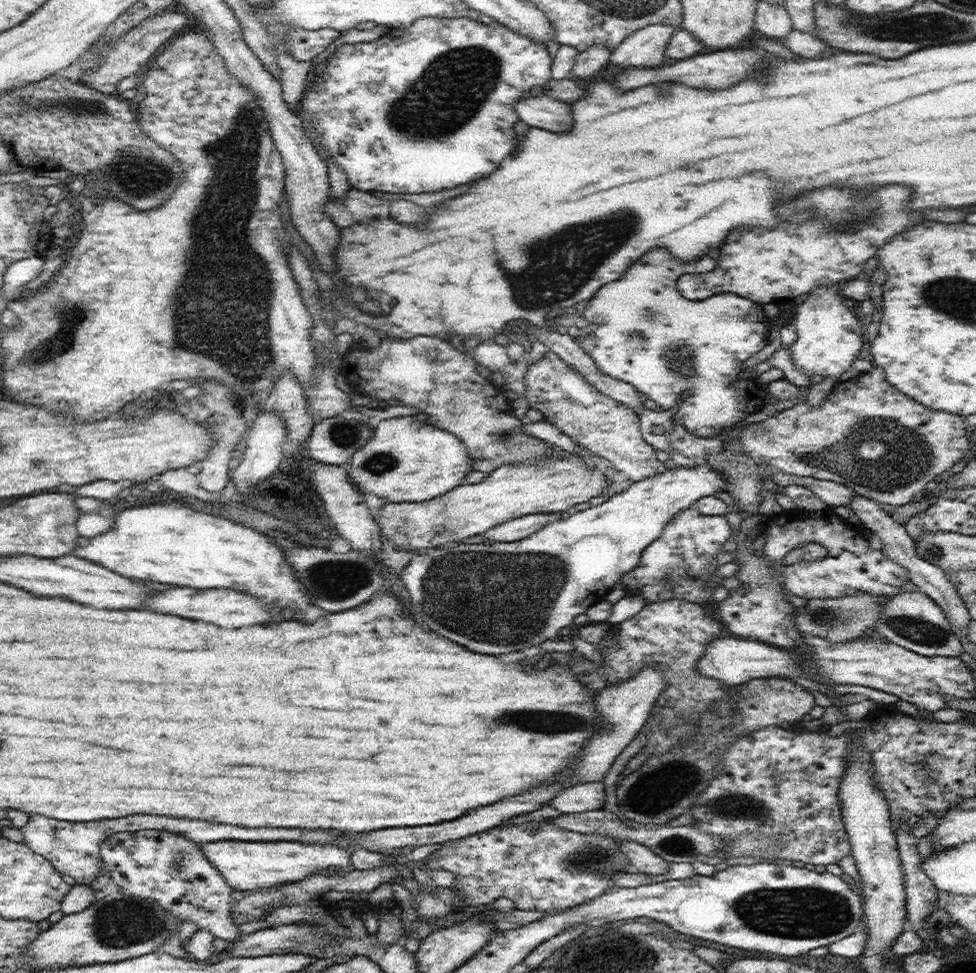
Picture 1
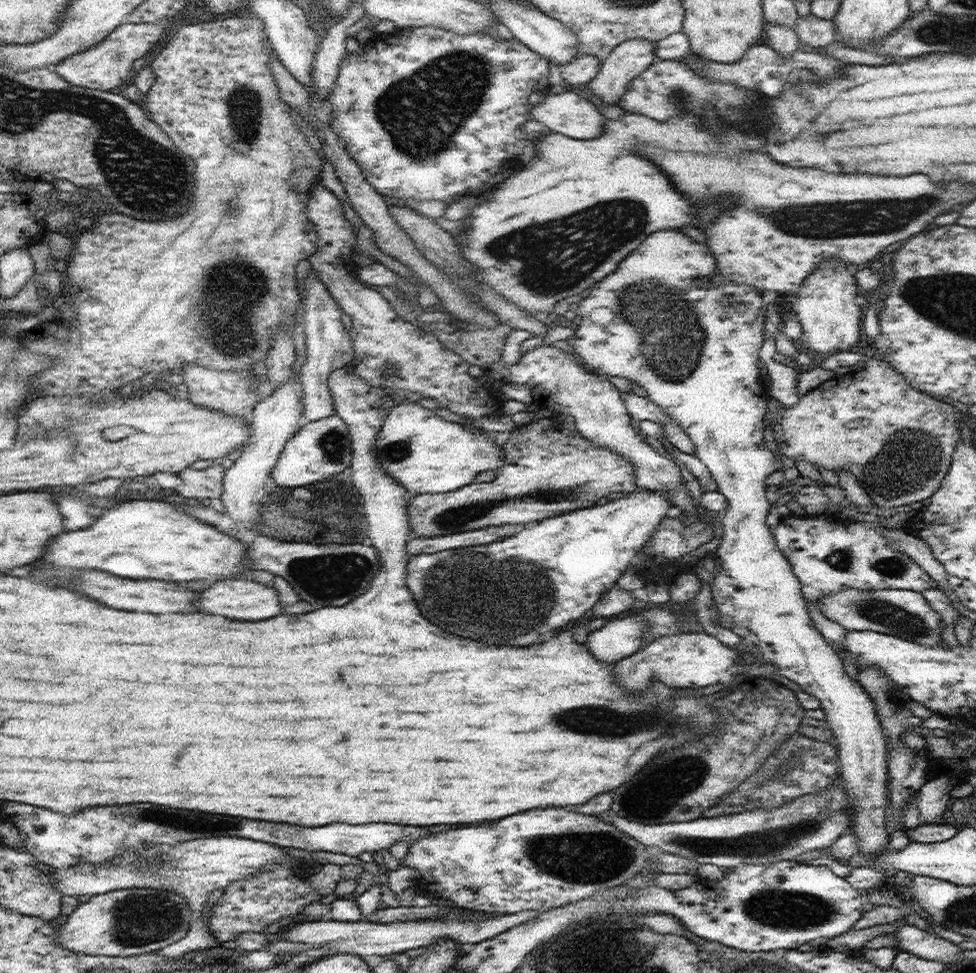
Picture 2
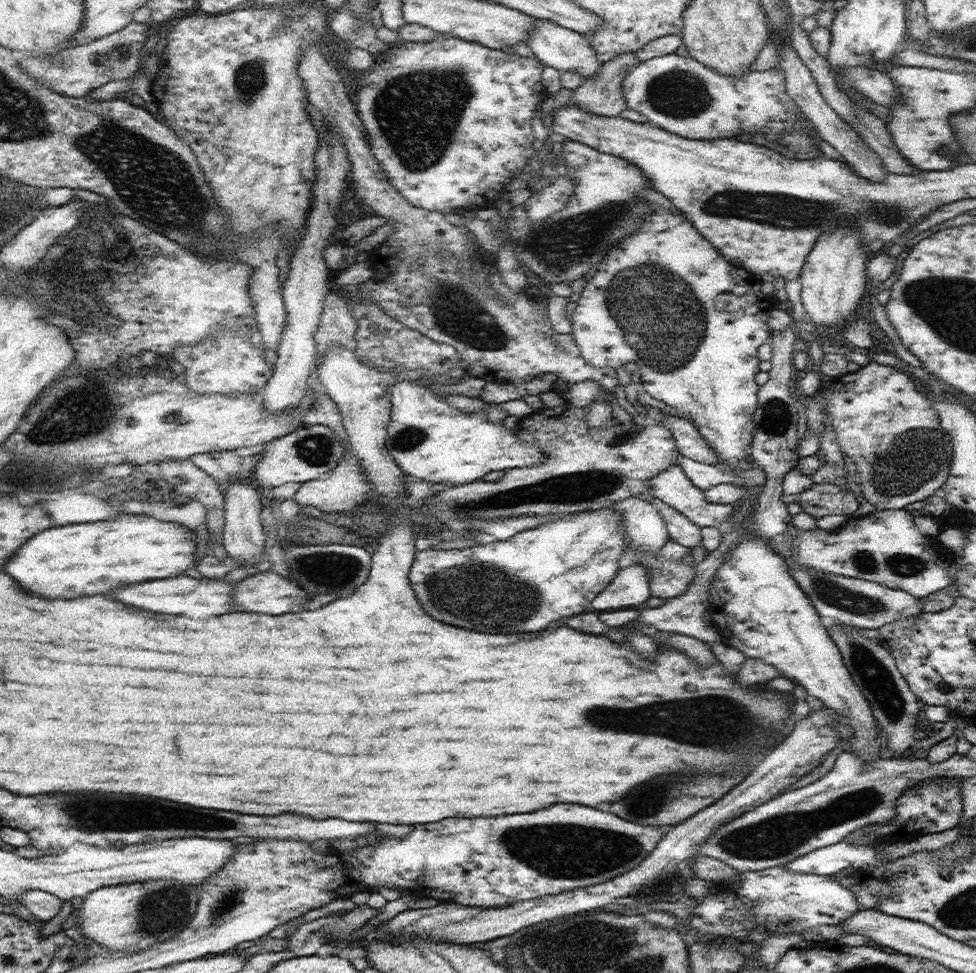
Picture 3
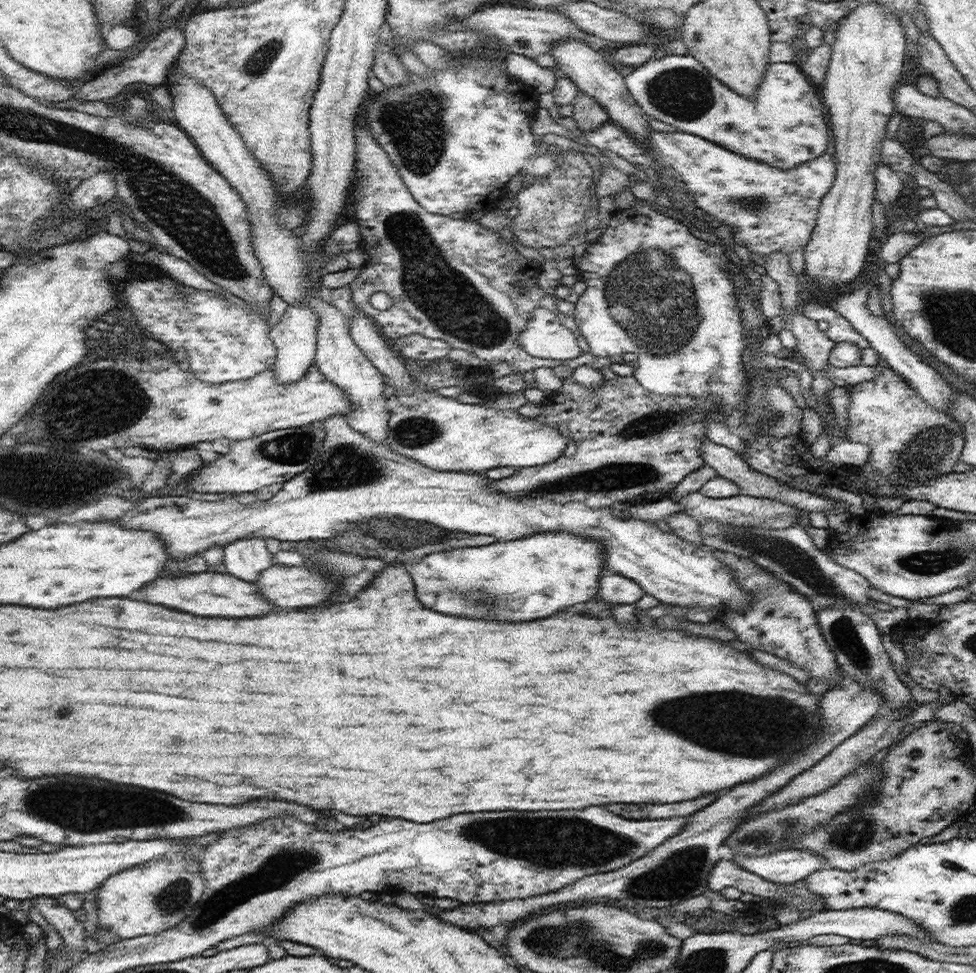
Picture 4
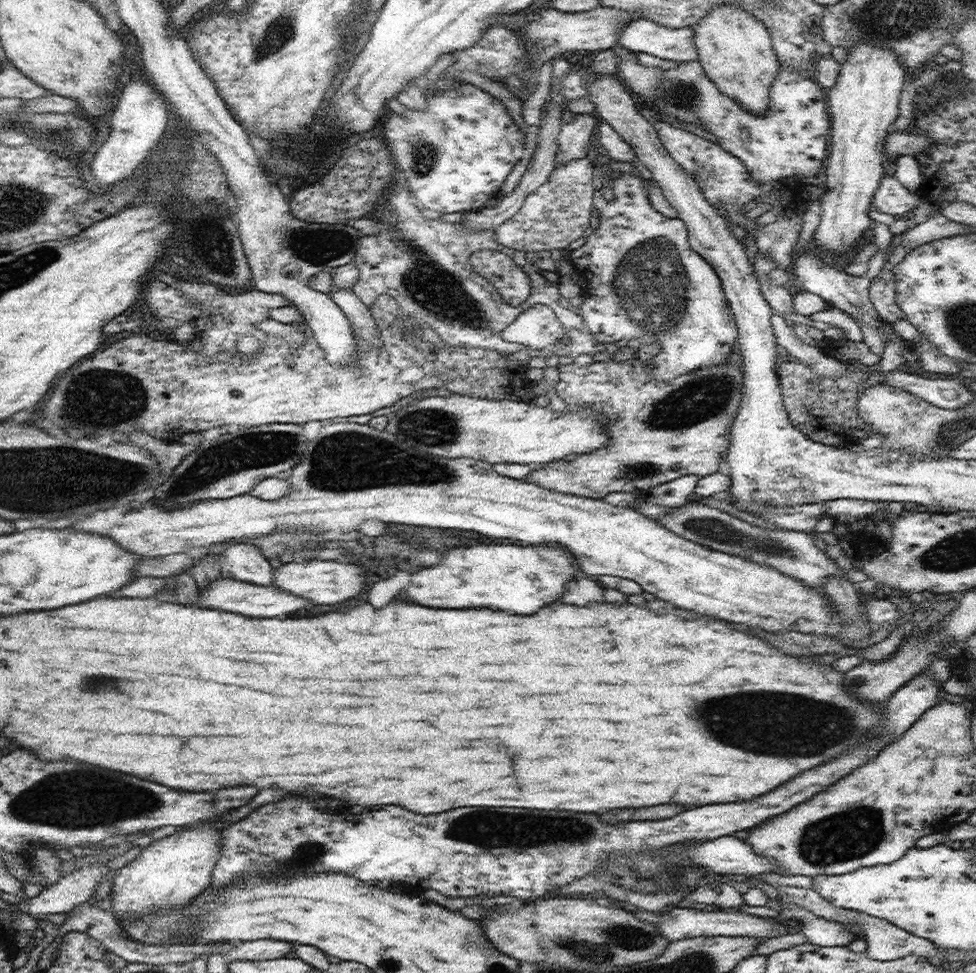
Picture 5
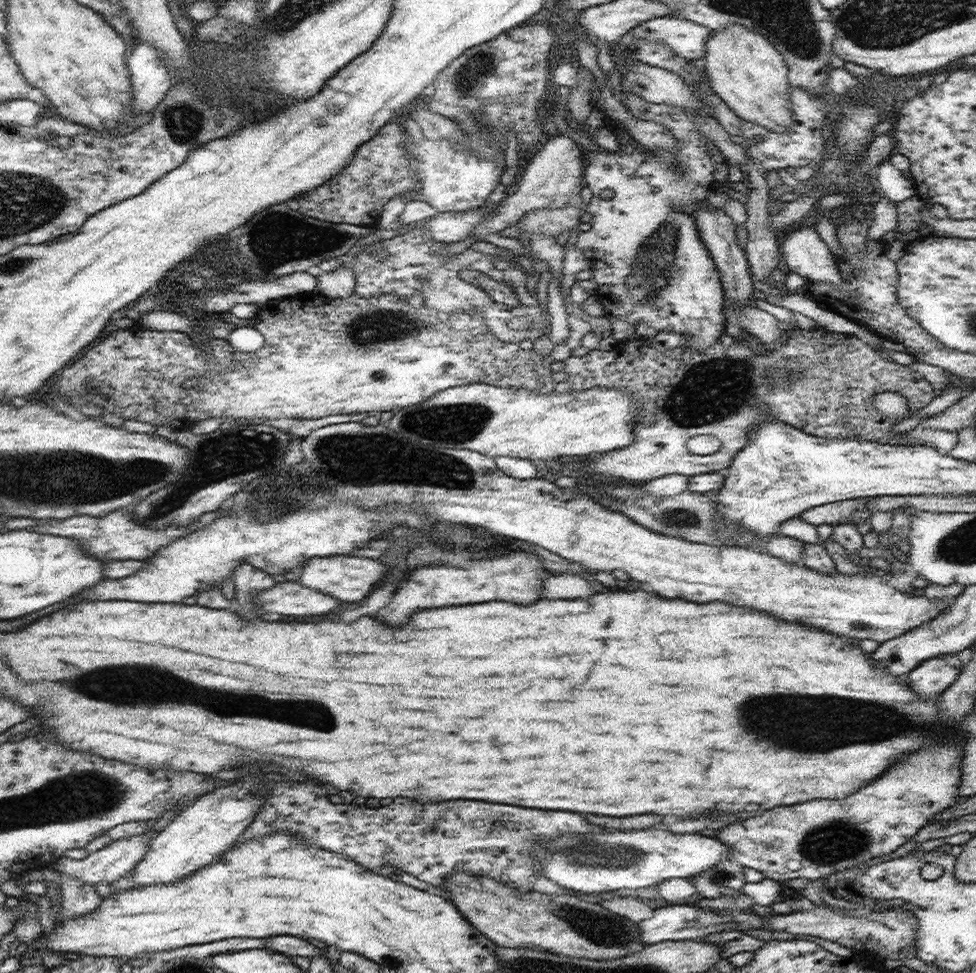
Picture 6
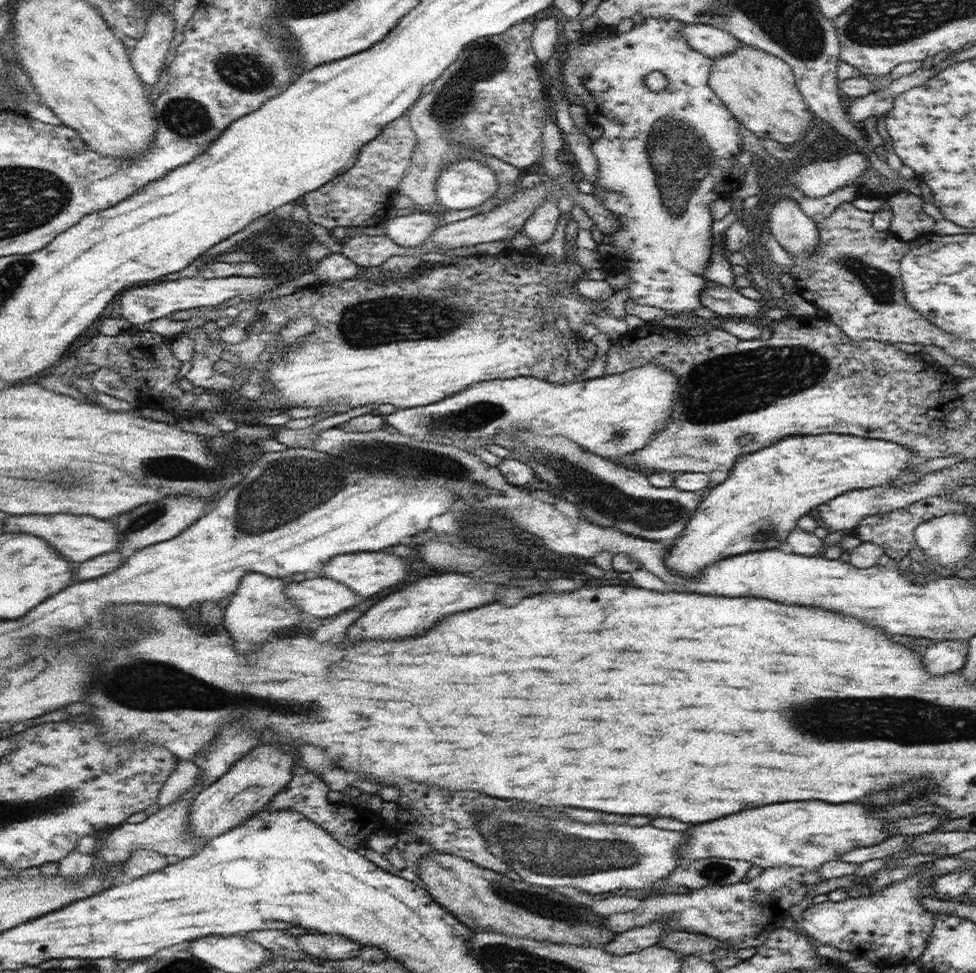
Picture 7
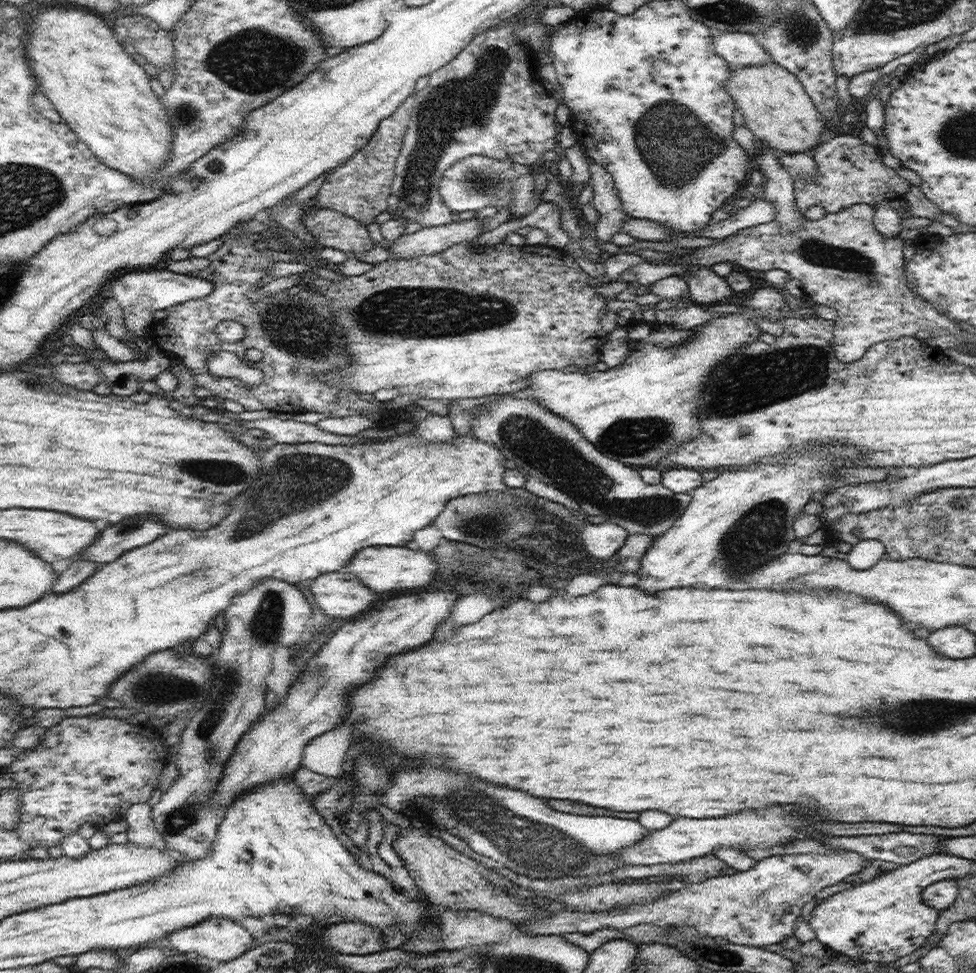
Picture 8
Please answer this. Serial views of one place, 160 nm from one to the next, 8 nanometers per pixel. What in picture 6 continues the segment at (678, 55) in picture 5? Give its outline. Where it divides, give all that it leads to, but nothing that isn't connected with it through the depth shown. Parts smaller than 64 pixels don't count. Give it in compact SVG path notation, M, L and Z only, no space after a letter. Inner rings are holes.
M676 16L651 18L635 26L631 32L637 38L656 42L662 40L686 60L703 60L706 40L713 30L702 24Z

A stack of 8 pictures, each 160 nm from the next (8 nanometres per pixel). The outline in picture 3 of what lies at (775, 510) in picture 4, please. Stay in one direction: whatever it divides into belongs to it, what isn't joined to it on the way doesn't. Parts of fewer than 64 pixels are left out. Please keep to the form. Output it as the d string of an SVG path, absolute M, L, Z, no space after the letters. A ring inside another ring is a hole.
M678 463L672 464L672 466L660 472L659 475L650 479L649 491L651 496L659 498L662 502L672 506L672 508L676 508L680 514L684 514L686 518L690 519L690 522L693 522L700 528L704 526L724 528L727 526L729 518L735 509L734 503L714 504L706 500L704 491L701 491L697 486L692 484L692 481L686 476L684 469Z

